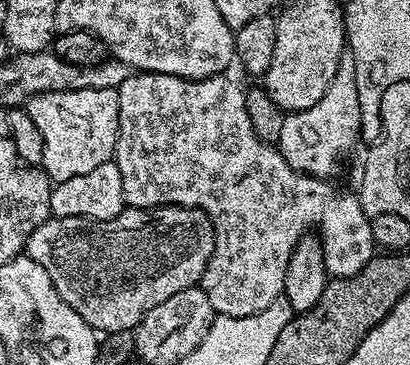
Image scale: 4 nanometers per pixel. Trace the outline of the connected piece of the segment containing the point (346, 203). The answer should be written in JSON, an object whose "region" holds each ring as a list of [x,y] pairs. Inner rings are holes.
{"region":[[[132,71],[125,82],[117,89],[119,94],[119,133],[115,143],[115,155],[113,161],[121,172],[121,186],[124,187],[126,203],[133,208],[166,208],[168,204],[176,204],[182,208],[200,208],[202,212],[213,222],[215,231],[215,249],[209,258],[209,266],[205,270],[201,287],[209,298],[209,306],[220,316],[232,316],[233,318],[245,318],[249,314],[257,314],[265,310],[277,299],[280,299],[283,283],[285,282],[285,270],[289,266],[289,258],[297,246],[297,242],[308,235],[312,229],[317,230],[317,235],[323,241],[323,257],[327,267],[328,277],[352,276],[361,271],[365,265],[376,256],[375,239],[371,229],[371,217],[365,214],[358,195],[354,191],[342,192],[334,188],[331,182],[318,176],[308,176],[305,172],[293,170],[289,162],[280,154],[275,144],[267,144],[254,134],[246,114],[244,89],[239,89],[233,81],[227,80],[226,75],[210,76],[204,80],[186,80],[173,74],[157,74],[156,72]]]}

